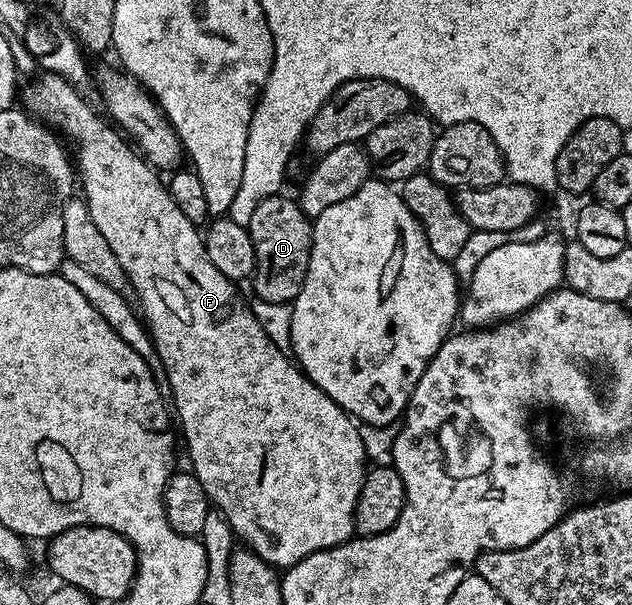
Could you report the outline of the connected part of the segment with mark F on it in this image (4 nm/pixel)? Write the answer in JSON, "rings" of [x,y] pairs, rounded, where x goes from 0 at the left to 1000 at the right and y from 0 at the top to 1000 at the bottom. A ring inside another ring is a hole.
{"rings":[[[82,119],[63,126],[62,132],[51,134],[36,152],[33,147],[32,165],[41,170],[36,172],[40,183],[46,185],[49,192],[65,198],[81,213],[90,215],[106,233],[111,230],[117,236],[114,258],[120,266],[120,291],[127,299],[128,322],[146,354],[146,367],[152,367],[158,387],[165,387],[171,407],[177,407],[177,420],[184,420],[184,433],[190,433],[190,440],[196,440],[196,453],[212,476],[215,502],[217,496],[220,502],[217,507],[228,524],[237,560],[244,565],[244,577],[250,580],[250,590],[269,633],[267,660],[272,663],[272,674],[278,683],[278,701],[285,709],[286,726],[288,721],[294,726],[294,747],[301,752],[302,767],[299,772],[316,797],[316,803],[323,803],[323,817],[329,817],[334,835],[350,846],[353,856],[364,866],[372,888],[388,904],[405,914],[419,932],[432,932],[440,942],[462,937],[468,929],[487,922],[487,916],[500,916],[514,906],[528,906],[533,899],[543,899],[546,893],[555,891],[562,884],[563,823],[570,823],[570,803],[582,779],[579,734],[573,729],[571,717],[566,716],[568,702],[560,689],[552,688],[536,668],[525,664],[525,658],[519,658],[519,651],[513,651],[513,645],[506,645],[506,638],[495,635],[454,583],[446,582],[432,569],[424,552],[418,549],[416,539],[411,539],[411,532],[402,524],[397,504],[389,496],[383,498],[383,489],[377,484],[378,471],[372,464],[354,460],[354,453],[348,453],[348,446],[342,446],[342,440],[335,440],[326,418],[326,400],[315,372],[297,367],[297,360],[291,360],[285,340],[278,340],[278,334],[272,334],[267,309],[259,302],[259,298],[250,293],[255,289],[225,263],[207,236],[176,203],[166,197],[161,200],[155,193],[158,190],[157,180],[146,177],[139,167],[134,167],[101,127]]]}

